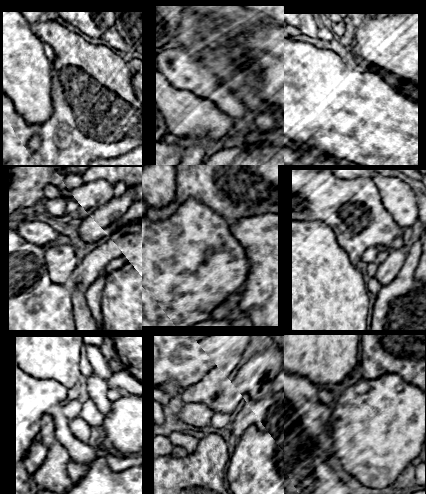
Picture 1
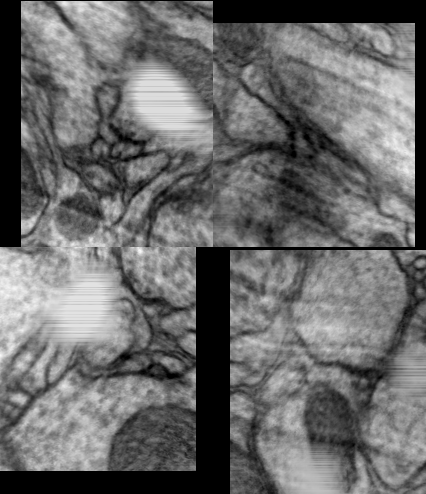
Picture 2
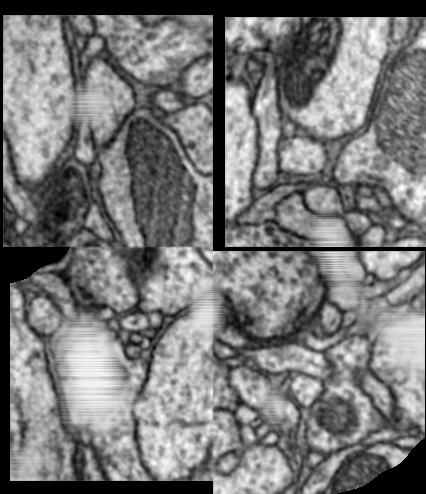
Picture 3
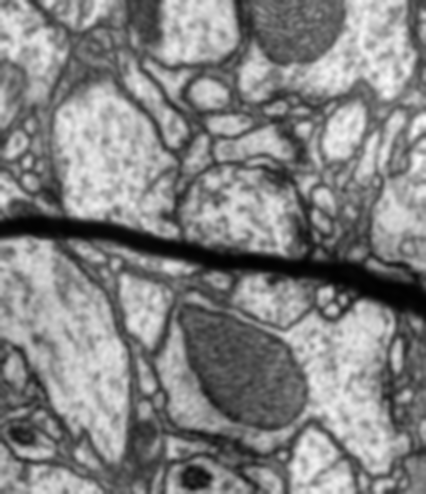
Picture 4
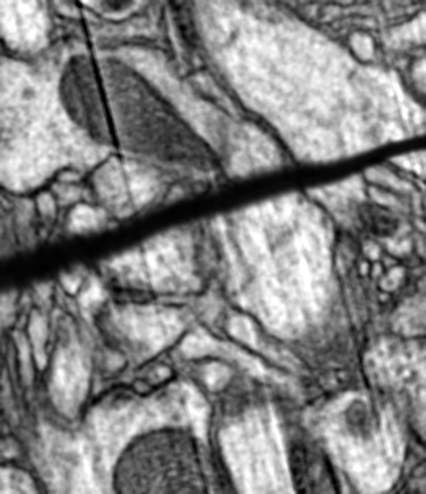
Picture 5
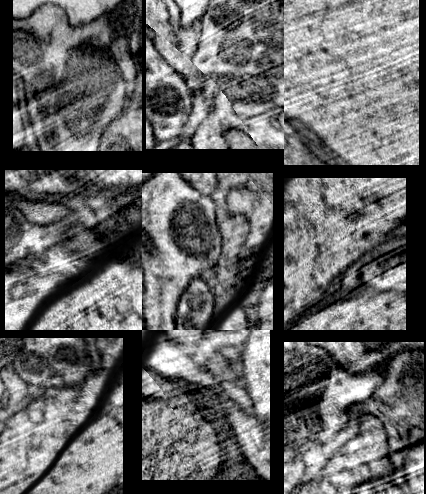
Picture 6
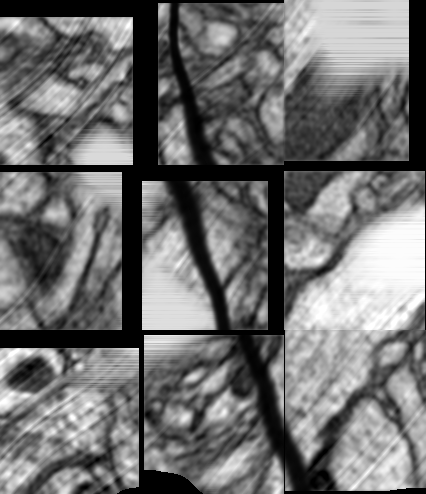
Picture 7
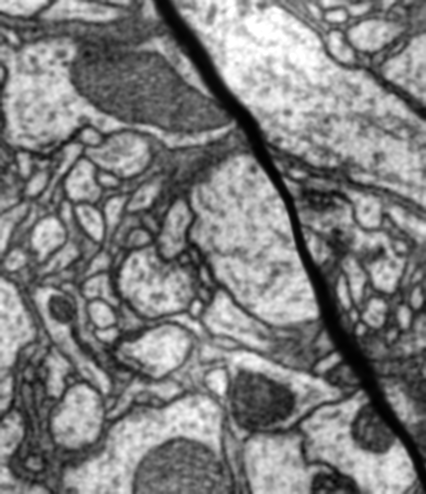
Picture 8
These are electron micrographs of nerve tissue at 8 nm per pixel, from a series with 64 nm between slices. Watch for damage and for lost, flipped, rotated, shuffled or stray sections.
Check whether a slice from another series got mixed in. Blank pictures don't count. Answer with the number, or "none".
6

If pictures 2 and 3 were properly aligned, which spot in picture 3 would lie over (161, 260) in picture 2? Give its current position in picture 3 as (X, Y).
(283, 267)

